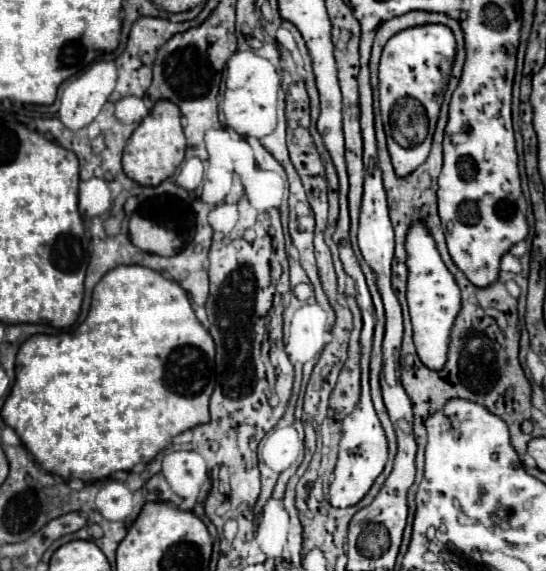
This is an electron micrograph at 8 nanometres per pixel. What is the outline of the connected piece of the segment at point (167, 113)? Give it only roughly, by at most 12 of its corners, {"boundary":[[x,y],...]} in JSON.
{"boundary":[[160,99],[124,147],[124,173],[160,185],[184,161],[180,107]]}

